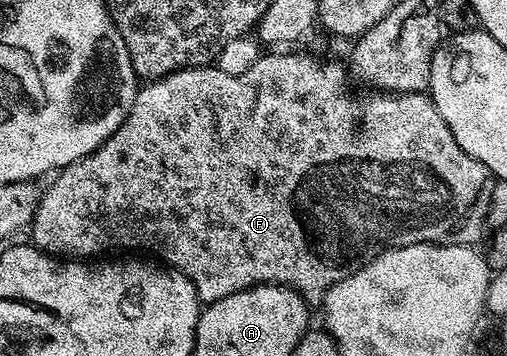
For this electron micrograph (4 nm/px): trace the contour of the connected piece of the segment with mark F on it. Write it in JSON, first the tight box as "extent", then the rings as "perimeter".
{"extent":[31,50,491,306],"perimeter":[[[297,50],[270,51],[273,52],[270,56],[259,57],[254,64],[247,65],[242,72],[224,72],[223,69],[217,68],[218,66],[183,68],[171,73],[169,76],[150,80],[144,86],[138,87],[135,94],[135,102],[131,102],[131,110],[127,114],[127,118],[123,118],[123,126],[119,126],[119,130],[115,130],[115,134],[111,134],[111,138],[107,138],[107,142],[103,142],[103,146],[99,146],[91,154],[79,158],[79,162],[71,162],[71,166],[60,169],[52,177],[52,180],[54,179],[53,185],[49,189],[46,187],[42,191],[41,199],[37,202],[37,209],[33,215],[33,223],[31,225],[31,233],[33,232],[31,243],[33,247],[40,248],[42,252],[48,252],[49,255],[58,258],[93,258],[89,256],[97,256],[100,252],[109,252],[112,248],[138,248],[141,252],[150,252],[151,255],[158,256],[158,258],[153,258],[183,273],[193,283],[202,305],[214,304],[219,298],[227,298],[239,290],[247,290],[253,287],[254,284],[282,284],[288,288],[294,288],[304,298],[306,304],[316,306],[316,304],[320,305],[324,301],[327,290],[332,284],[339,282],[343,278],[347,278],[355,270],[359,270],[364,264],[374,260],[380,252],[386,252],[388,248],[398,248],[399,246],[407,246],[408,244],[476,245],[478,243],[476,240],[480,236],[482,239],[487,232],[485,220],[489,216],[491,173],[487,170],[487,166],[483,166],[483,162],[471,158],[471,154],[467,154],[467,150],[463,150],[463,146],[459,146],[459,142],[455,142],[455,134],[451,134],[451,130],[447,126],[443,114],[439,114],[433,97],[425,92],[398,92],[396,94],[369,94],[373,96],[365,96],[360,100],[359,97],[352,96],[349,93],[348,86],[345,85],[345,72],[347,76],[346,65],[344,68],[341,64],[320,64],[315,57],[308,56],[305,52],[293,51]]]}

